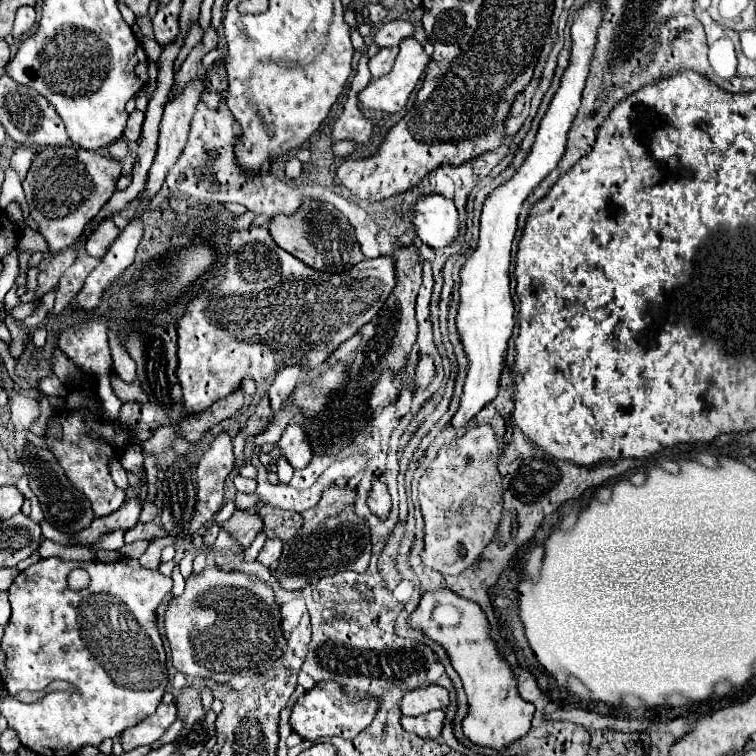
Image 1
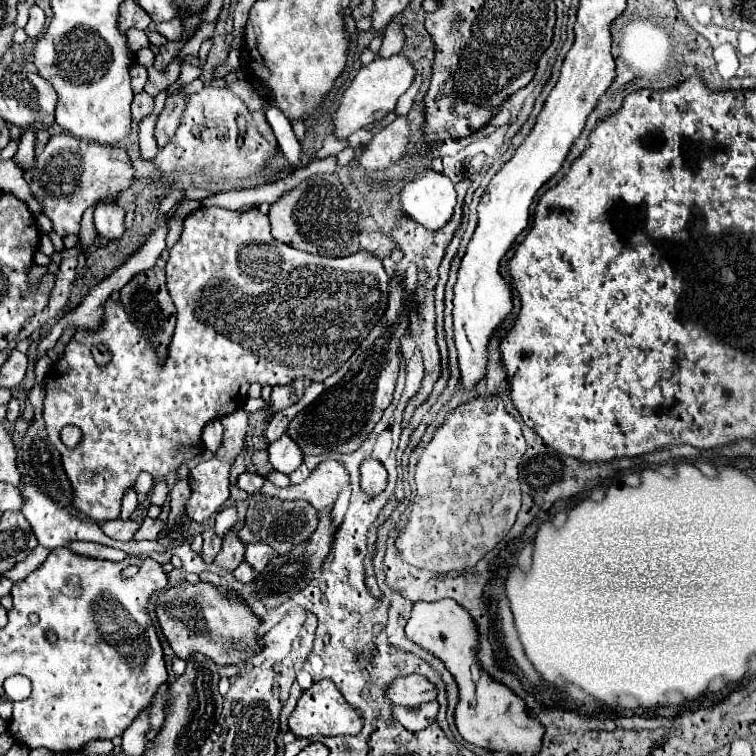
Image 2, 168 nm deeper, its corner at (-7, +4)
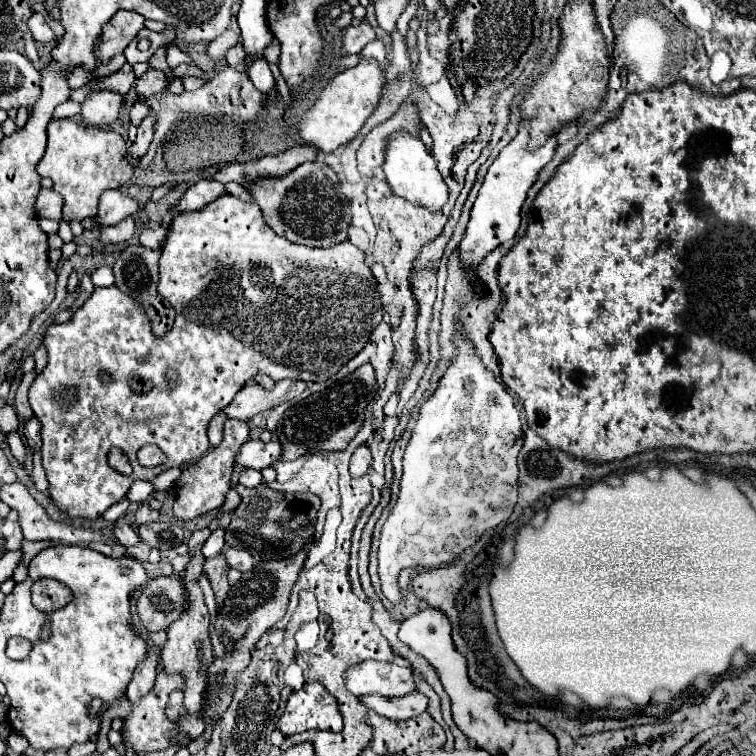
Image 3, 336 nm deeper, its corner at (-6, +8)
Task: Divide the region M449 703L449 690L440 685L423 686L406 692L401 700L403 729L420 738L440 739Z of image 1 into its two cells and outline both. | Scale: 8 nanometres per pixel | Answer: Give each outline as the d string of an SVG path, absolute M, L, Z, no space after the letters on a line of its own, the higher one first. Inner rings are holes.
M428 685L406 692L401 700L402 716L421 716L433 710L447 710L450 703L449 690L440 685Z
M433 710L421 714L421 716L402 716L401 724L403 729L412 734L417 734L420 738L430 740L440 739L445 722L445 711Z

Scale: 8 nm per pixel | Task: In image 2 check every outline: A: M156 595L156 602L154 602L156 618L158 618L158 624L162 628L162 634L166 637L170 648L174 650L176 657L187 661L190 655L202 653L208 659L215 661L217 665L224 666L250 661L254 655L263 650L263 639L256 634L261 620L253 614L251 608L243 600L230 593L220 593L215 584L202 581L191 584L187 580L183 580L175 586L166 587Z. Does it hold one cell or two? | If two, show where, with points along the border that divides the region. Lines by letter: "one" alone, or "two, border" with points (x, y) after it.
A: one

